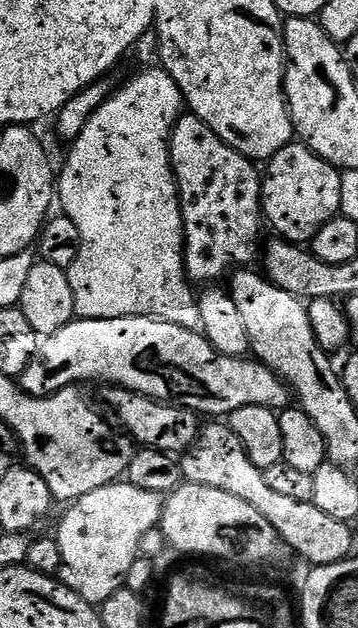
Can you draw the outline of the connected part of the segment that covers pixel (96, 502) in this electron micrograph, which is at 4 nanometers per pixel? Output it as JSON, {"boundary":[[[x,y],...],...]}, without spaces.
{"boundary":[[[128,481],[108,483],[76,500],[70,506],[73,508],[62,517],[61,524],[55,532],[61,554],[60,582],[79,597],[83,597],[83,601],[94,605],[105,603],[107,597],[111,597],[111,593],[122,590],[127,569],[131,569],[133,562],[139,558],[143,537],[147,537],[147,533],[154,530],[161,522],[165,502],[166,500],[159,493],[139,489]]]}

